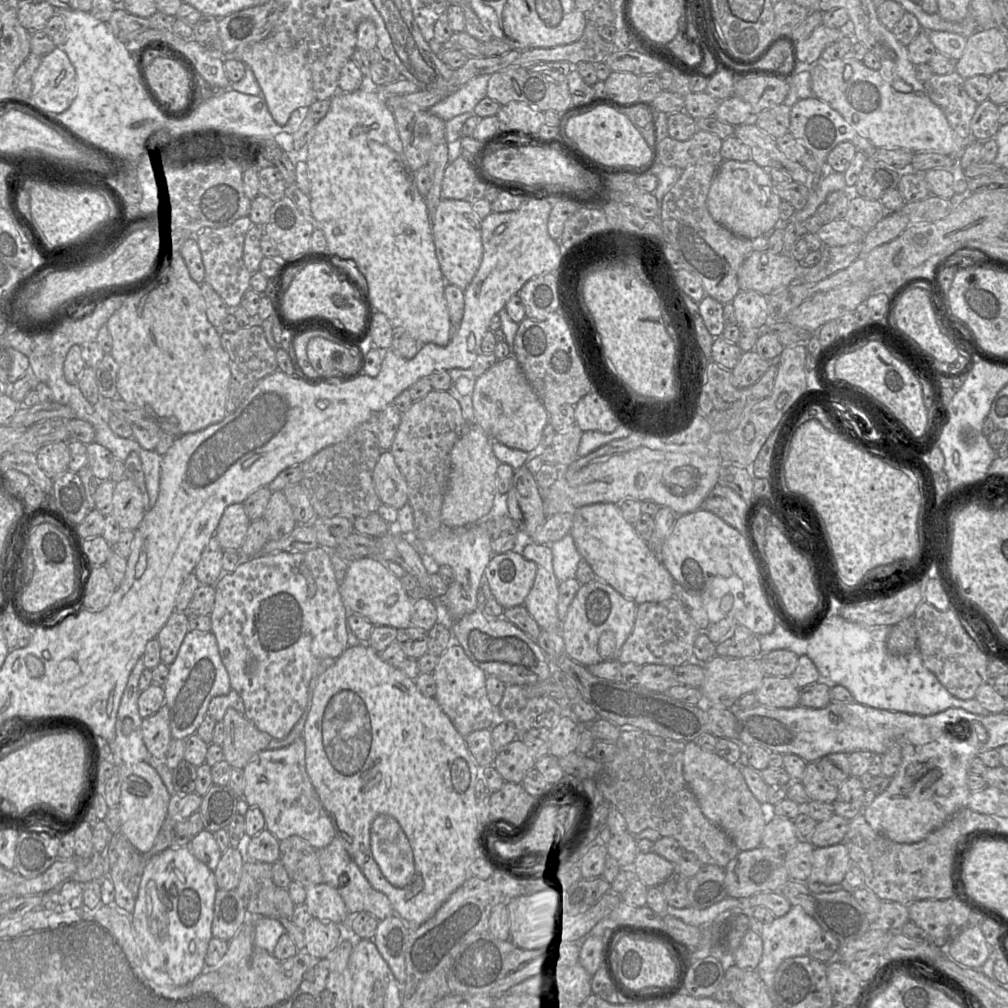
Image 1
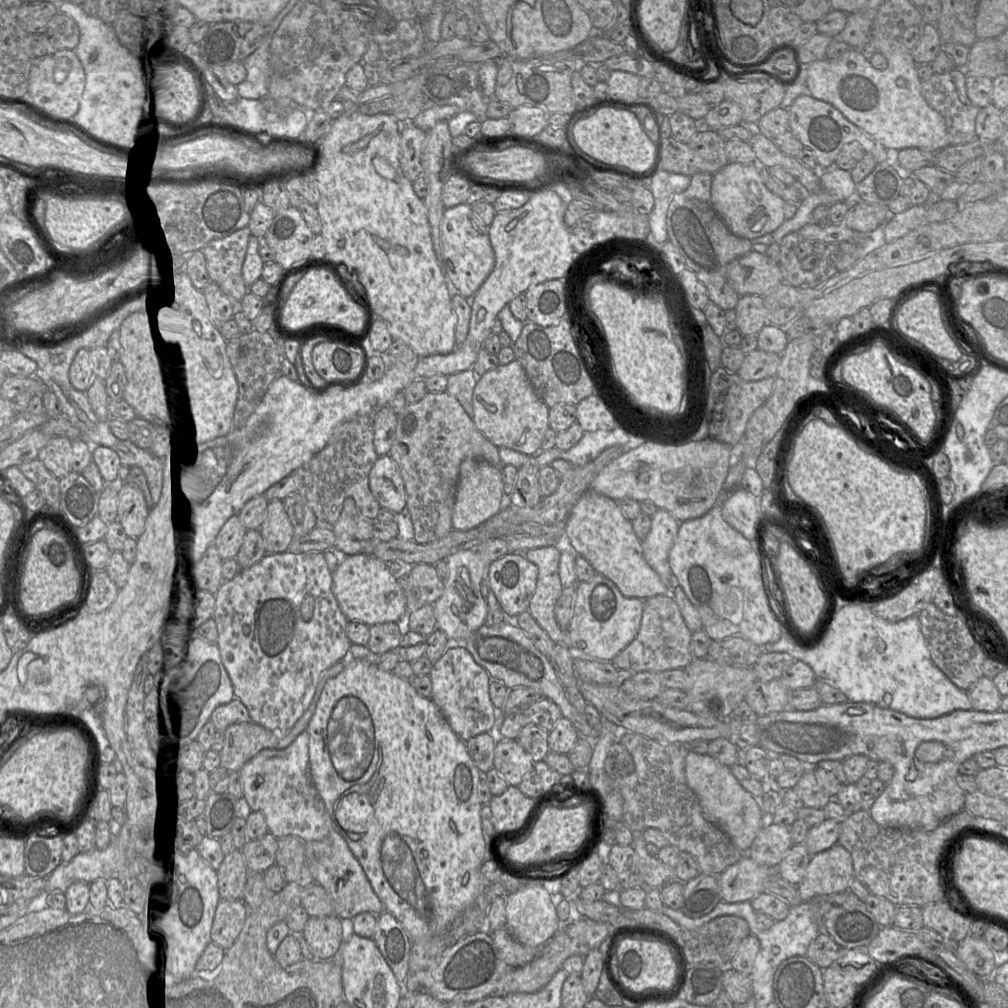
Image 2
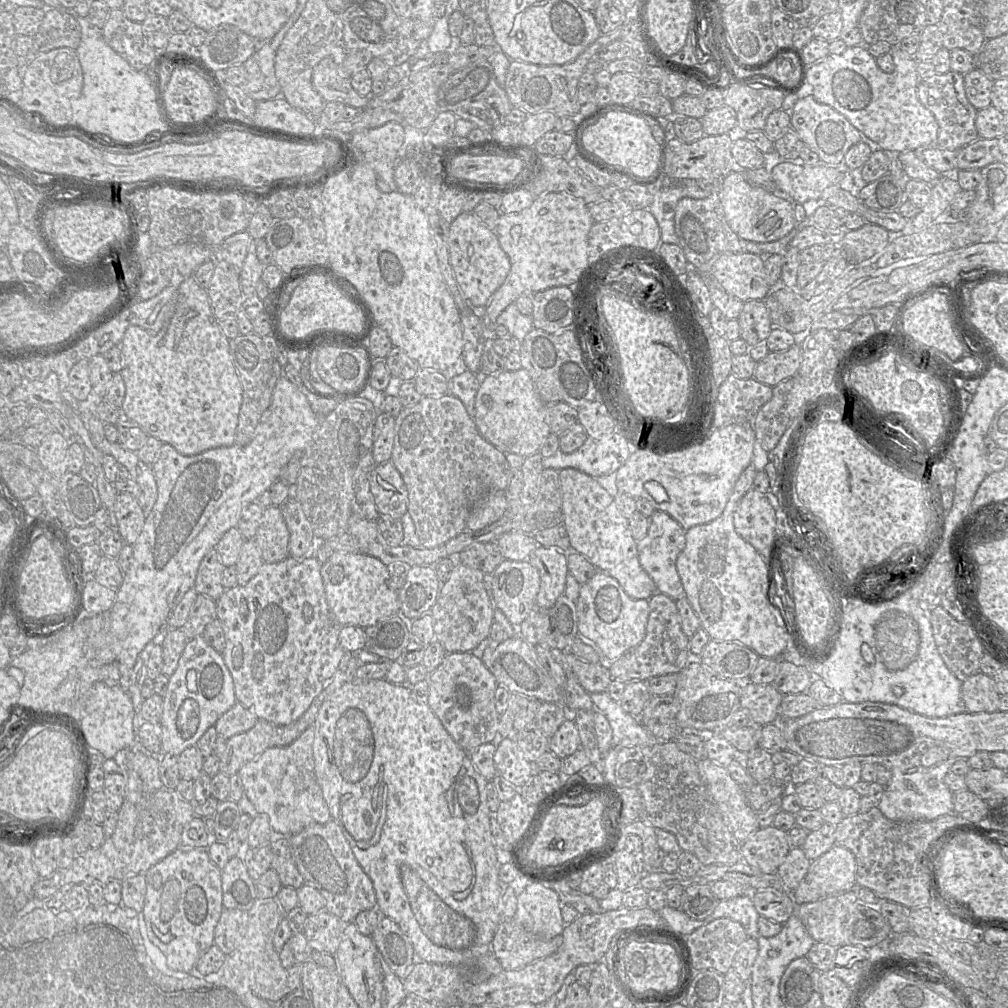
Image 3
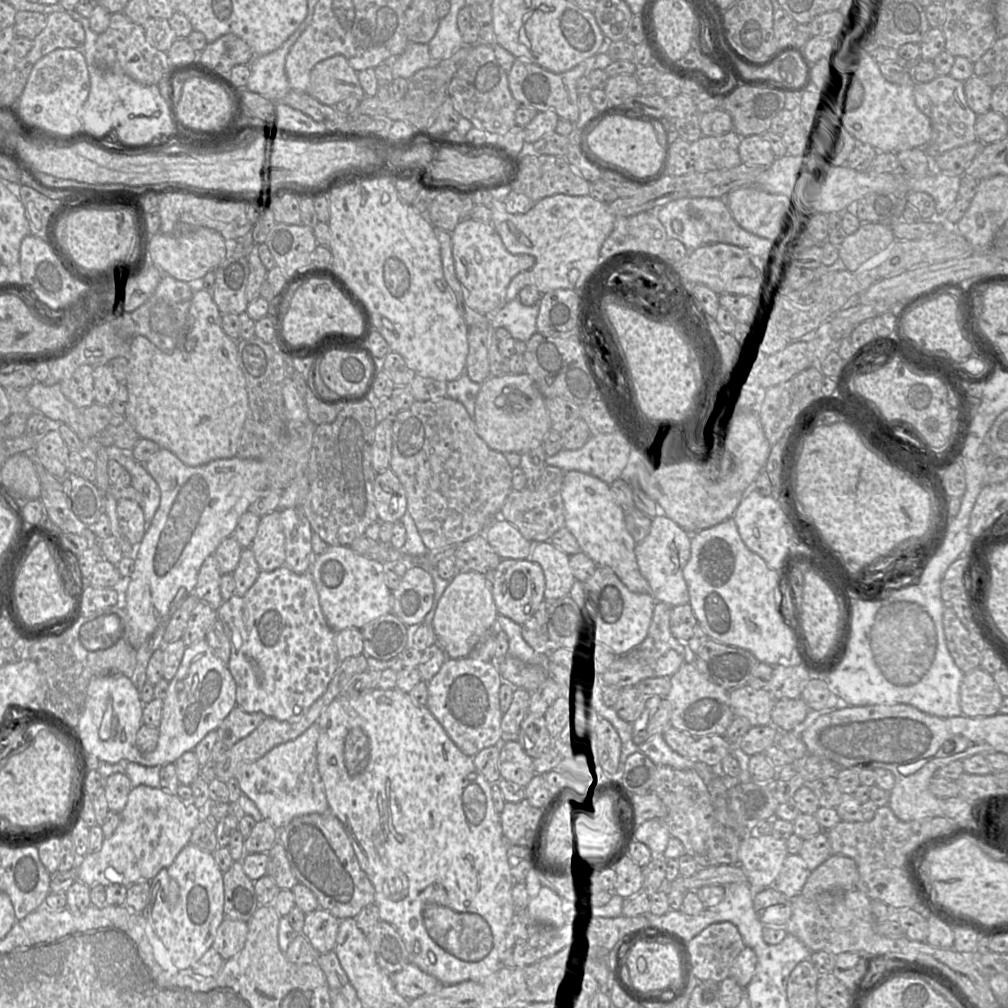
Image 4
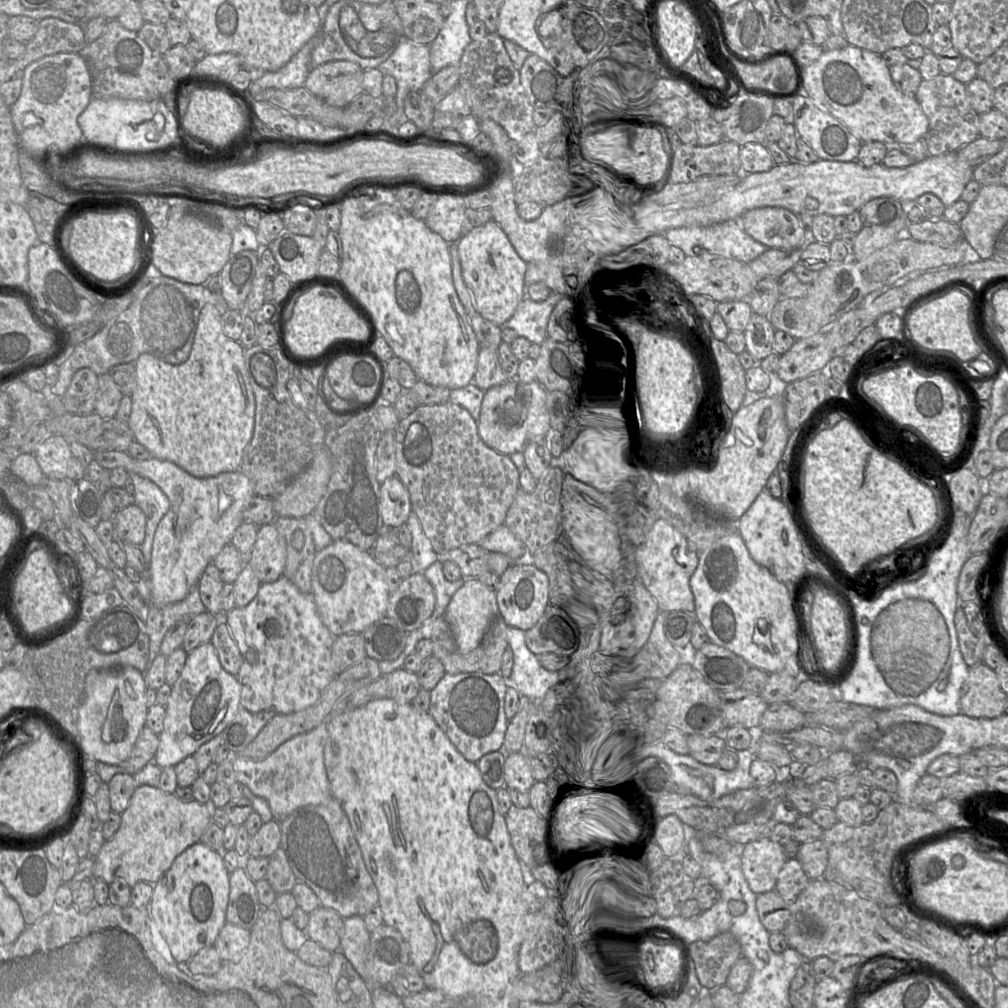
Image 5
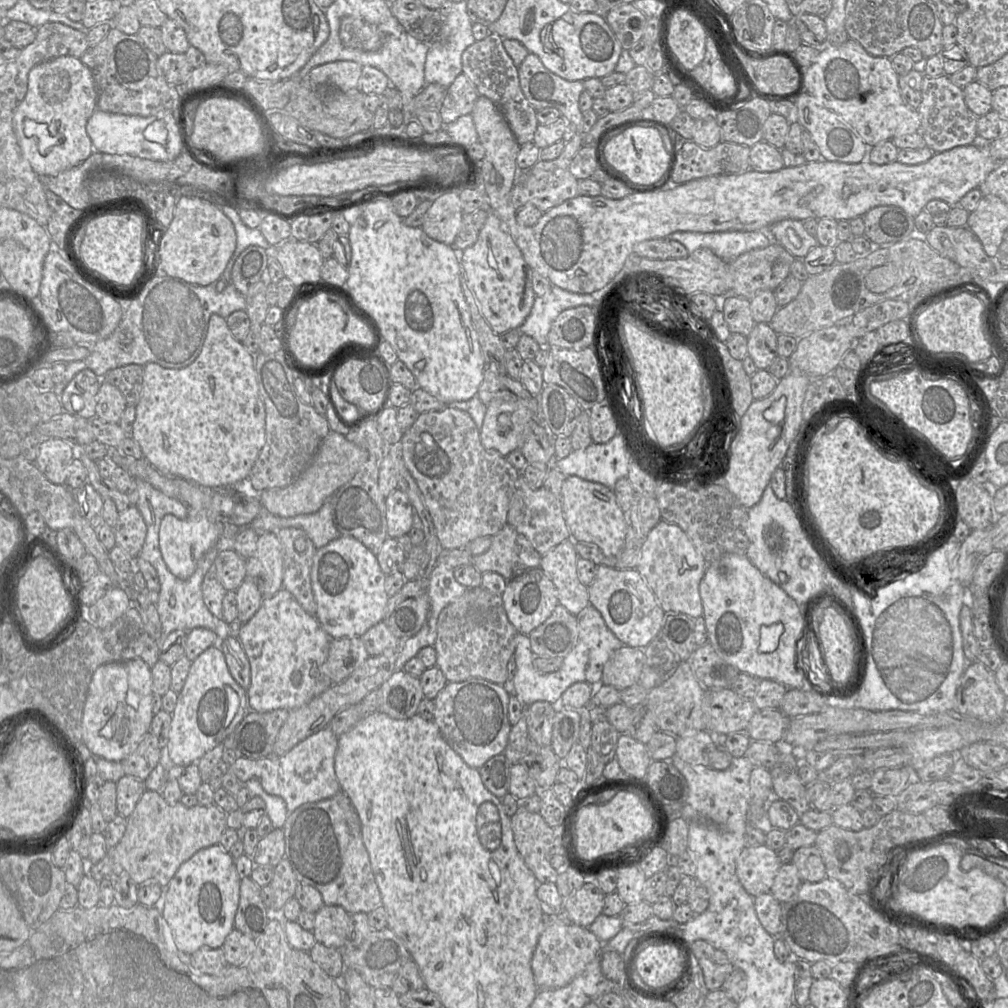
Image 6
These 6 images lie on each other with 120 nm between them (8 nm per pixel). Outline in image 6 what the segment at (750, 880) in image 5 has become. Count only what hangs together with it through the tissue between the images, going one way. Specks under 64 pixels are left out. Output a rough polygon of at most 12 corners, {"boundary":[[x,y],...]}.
{"boundary":[[766,845],[746,846],[736,874],[757,897],[770,892],[781,865]]}

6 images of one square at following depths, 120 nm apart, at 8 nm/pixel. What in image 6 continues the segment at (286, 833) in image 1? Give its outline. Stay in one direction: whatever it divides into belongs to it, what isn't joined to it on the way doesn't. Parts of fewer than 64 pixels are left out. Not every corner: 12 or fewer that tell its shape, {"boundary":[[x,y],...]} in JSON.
{"boundary":[[328,727],[283,756],[238,757],[289,813],[335,796],[338,737]]}

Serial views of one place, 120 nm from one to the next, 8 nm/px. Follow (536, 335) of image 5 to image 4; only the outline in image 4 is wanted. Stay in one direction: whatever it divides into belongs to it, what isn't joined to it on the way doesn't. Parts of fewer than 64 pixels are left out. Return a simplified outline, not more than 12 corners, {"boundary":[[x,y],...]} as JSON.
{"boundary":[[517,297],[490,316],[527,342],[537,332],[539,302],[525,306]]}

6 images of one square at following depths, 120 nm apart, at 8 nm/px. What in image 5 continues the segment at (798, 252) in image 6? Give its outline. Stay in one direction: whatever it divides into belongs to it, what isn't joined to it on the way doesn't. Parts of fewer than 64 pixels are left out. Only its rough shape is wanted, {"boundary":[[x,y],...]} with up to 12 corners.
{"boundary":[[781,207],[745,212],[742,229],[768,248],[804,248],[798,215]]}

